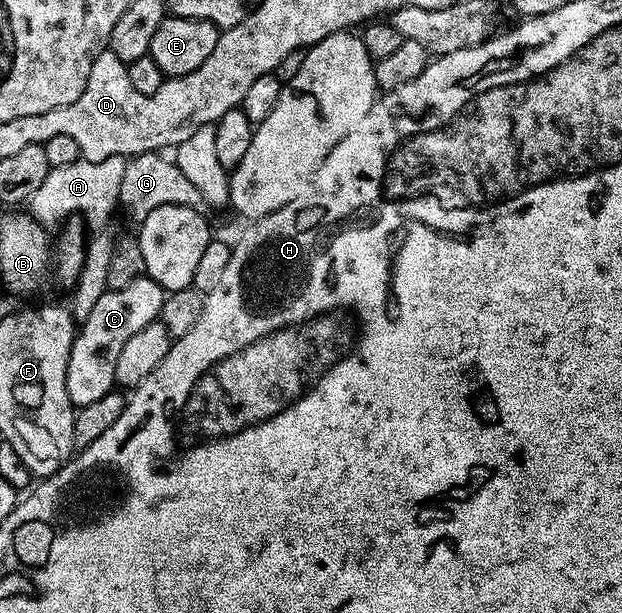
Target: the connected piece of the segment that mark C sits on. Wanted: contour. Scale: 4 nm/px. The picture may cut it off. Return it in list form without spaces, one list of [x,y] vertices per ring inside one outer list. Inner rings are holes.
[[[145,276],[132,280],[125,288],[107,290],[100,300],[96,300],[88,320],[80,323],[80,329],[74,335],[72,352],[68,360],[66,383],[70,403],[76,408],[93,404],[100,396],[111,393],[116,383],[116,359],[119,358],[124,344],[131,336],[136,336],[140,328],[159,321],[167,291],[156,280]]]

